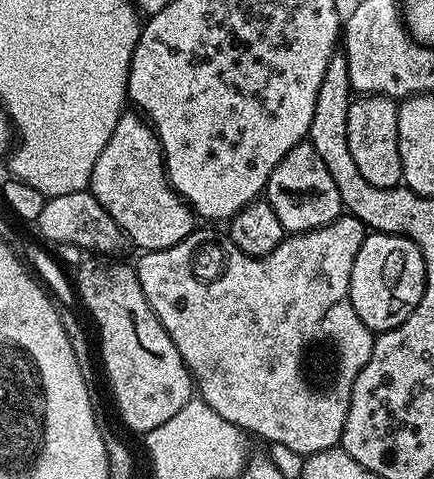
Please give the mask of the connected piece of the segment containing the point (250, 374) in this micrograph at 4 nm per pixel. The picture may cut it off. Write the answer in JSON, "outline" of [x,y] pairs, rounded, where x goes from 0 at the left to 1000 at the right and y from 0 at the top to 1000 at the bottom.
{"outline":[[[790,445],[753,472],[705,480],[696,489],[668,489],[652,497],[643,514],[627,518],[627,526],[618,526],[618,534],[606,539],[583,539],[553,526],[553,518],[544,518],[544,509],[535,509],[530,495],[514,482],[512,489],[502,482],[509,478],[475,478],[484,480],[449,476],[431,497],[415,501],[415,509],[396,509],[396,518],[334,524],[325,532],[327,541],[313,547],[323,601],[332,601],[332,618],[350,643],[350,651],[359,651],[378,693],[387,693],[396,718],[406,718],[424,760],[435,768],[454,829],[475,839],[479,852],[507,860],[507,868],[516,868],[516,877],[546,889],[551,900],[567,904],[569,898],[571,904],[588,906],[590,912],[606,914],[613,923],[634,923],[636,929],[652,931],[654,937],[671,939],[677,948],[712,952],[728,944],[772,937],[788,921],[793,877],[802,868],[802,843],[811,835],[811,802],[820,802],[820,785],[829,785],[829,768],[839,768],[839,760],[848,760],[848,743],[857,743],[862,724],[864,699],[836,676],[829,660],[820,660],[820,643],[811,643],[806,624],[811,543],[820,543],[820,526],[829,526],[829,509],[846,493],[848,474],[816,449]]]}

